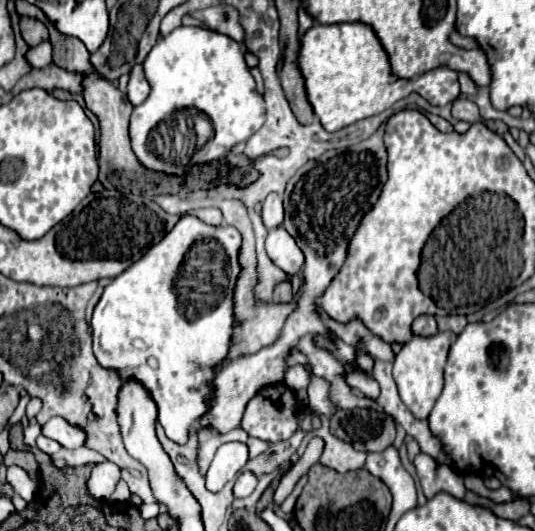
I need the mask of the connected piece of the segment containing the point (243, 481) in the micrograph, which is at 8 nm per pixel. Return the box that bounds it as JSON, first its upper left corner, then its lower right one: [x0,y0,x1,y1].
[232,473,258,499]

